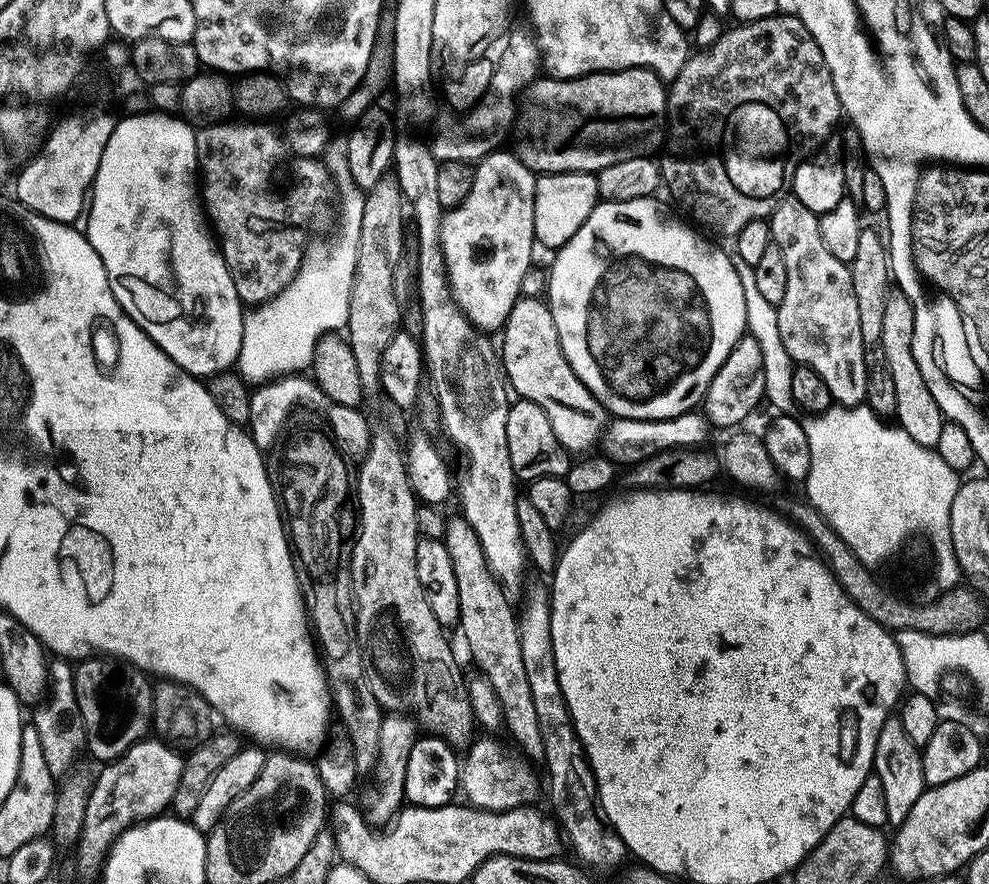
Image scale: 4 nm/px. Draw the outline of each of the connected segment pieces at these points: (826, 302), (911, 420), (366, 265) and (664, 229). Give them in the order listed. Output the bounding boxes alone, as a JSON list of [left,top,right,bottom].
[[770,198,868,406],[879,290,946,449],[346,174,405,382],[546,198,748,420]]

